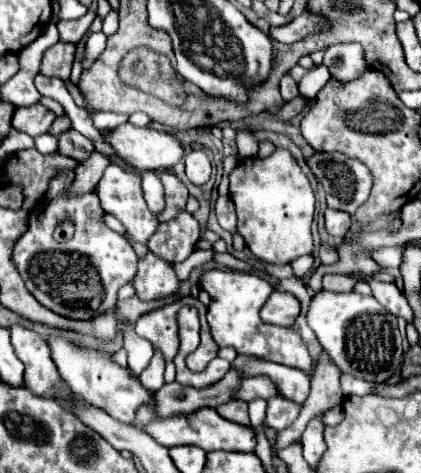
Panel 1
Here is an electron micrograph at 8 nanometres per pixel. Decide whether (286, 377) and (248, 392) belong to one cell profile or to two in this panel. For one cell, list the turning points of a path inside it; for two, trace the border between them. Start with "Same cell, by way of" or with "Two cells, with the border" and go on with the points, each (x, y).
Two cells, with the border (245, 377), (254, 377), (259, 375), (269, 376), (273, 381), (276, 381), (276, 384), (279, 384), (281, 395)

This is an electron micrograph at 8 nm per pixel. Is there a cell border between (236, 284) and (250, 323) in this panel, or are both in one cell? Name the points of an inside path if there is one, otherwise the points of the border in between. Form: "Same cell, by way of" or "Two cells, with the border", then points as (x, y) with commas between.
Same cell, by way of (241, 304)

